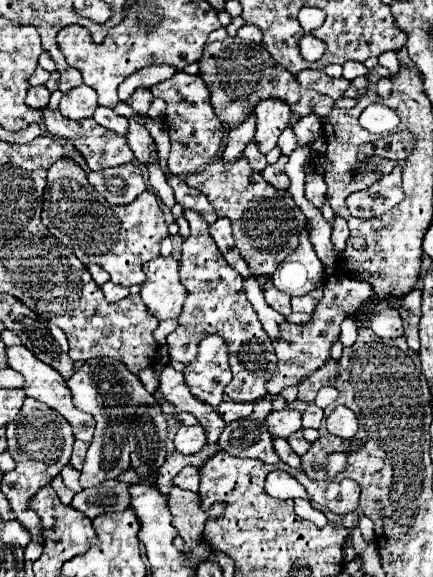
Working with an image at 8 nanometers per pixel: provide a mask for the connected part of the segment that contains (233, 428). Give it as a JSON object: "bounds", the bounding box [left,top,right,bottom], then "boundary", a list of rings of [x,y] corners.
{"bounds":[218,398,278,464],"boundary":[[[270,398],[258,400],[254,404],[254,412],[247,418],[236,420],[228,424],[218,440],[220,448],[226,450],[230,456],[246,456],[246,458],[260,458],[262,462],[276,464],[278,454],[272,446],[272,436],[264,426],[266,414],[272,410]]]}

